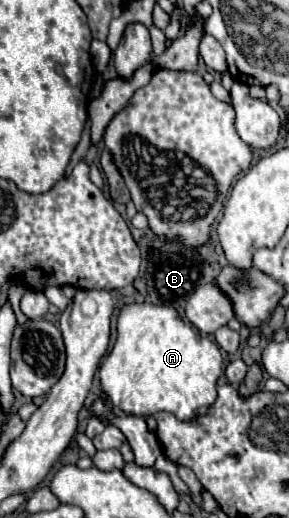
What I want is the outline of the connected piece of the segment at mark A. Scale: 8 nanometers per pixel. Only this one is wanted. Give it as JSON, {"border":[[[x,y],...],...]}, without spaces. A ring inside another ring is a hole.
{"border":[[[129,304],[121,310],[117,318],[117,342],[111,354],[101,364],[99,376],[103,392],[109,396],[111,404],[125,414],[133,416],[153,416],[157,412],[171,412],[177,420],[195,422],[201,408],[213,406],[217,398],[217,380],[223,372],[223,358],[219,346],[207,336],[199,334],[183,322],[177,312],[169,306],[153,304]]]}

